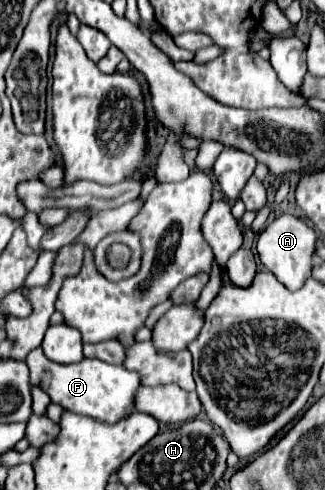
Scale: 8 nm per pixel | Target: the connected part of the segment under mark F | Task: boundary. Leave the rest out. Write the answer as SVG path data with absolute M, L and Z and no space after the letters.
M36 347L32 349L32 353L28 353L26 365L30 369L32 385L40 385L54 403L62 405L64 409L72 409L78 415L84 415L102 423L116 423L128 415L128 407L130 407L130 413L134 411L132 405L134 405L134 395L140 387L140 375L134 371L128 371L126 367L110 365L100 359L84 359L80 363L60 365L50 361L44 355L42 347Z

